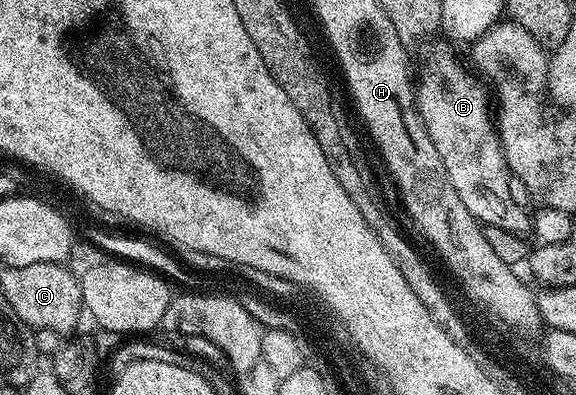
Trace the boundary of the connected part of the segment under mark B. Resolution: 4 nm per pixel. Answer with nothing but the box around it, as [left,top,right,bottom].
[414,48,534,234]

